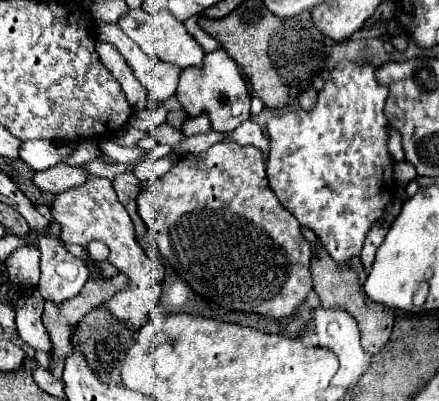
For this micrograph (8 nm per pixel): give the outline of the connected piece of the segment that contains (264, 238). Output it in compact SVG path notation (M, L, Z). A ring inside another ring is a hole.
M223 139L219 143L215 143L211 149L197 153L197 155L185 155L181 157L163 177L155 179L153 183L149 183L137 197L137 211L143 217L145 225L147 225L147 235L153 239L157 251L169 261L169 265L183 277L183 281L201 297L227 307L231 311L243 311L243 313L257 313L257 315L269 315L273 319L289 319L297 313L299 305L305 301L305 297L309 295L309 291L313 289L313 279L309 273L309 265L311 265L311 245L307 243L307 239L301 233L301 225L299 221L285 209L281 207L281 203L277 201L275 193L271 193L271 189L267 189L267 181L265 181L265 161L263 161L263 153L253 147L253 145L239 145L231 139Z

